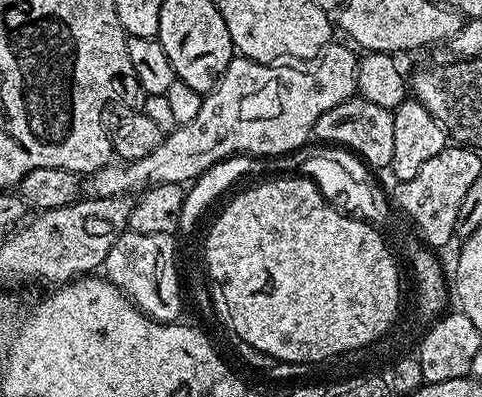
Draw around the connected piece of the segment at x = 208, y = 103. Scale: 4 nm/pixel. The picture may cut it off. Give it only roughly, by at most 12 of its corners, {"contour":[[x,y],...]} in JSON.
{"contour":[[332,41],[310,65],[232,59],[193,121],[90,172],[100,199],[284,157],[356,94]]}

